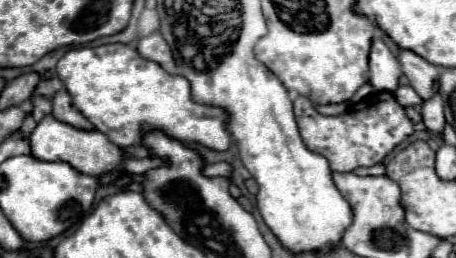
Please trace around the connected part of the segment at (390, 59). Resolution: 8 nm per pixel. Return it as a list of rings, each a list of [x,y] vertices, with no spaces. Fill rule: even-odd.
[[[383,39],[371,41],[371,53],[369,53],[369,73],[371,73],[371,85],[377,91],[389,91],[393,93],[399,85],[401,77],[401,65],[393,51],[387,47]]]

